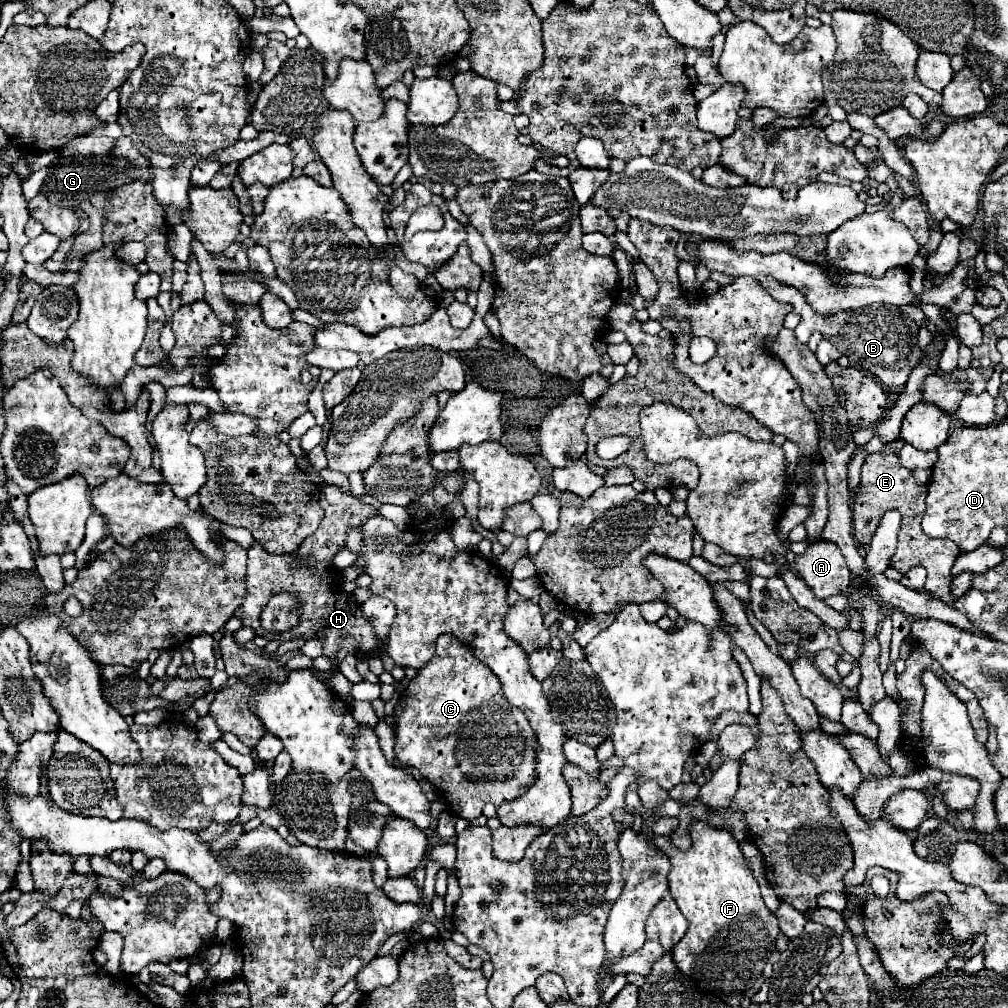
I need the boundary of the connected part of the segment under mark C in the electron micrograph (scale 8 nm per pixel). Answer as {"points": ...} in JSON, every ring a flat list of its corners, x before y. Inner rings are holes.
{"points":[[450,634,436,640,432,660,418,670,414,680,410,680,404,700,406,706,396,720,396,758,416,766,438,790,442,802,454,816,474,820,482,816,482,804,492,802,494,806,502,806,522,796,534,784,538,742,526,714,508,704,500,680,482,666,462,642,450,638]]}

